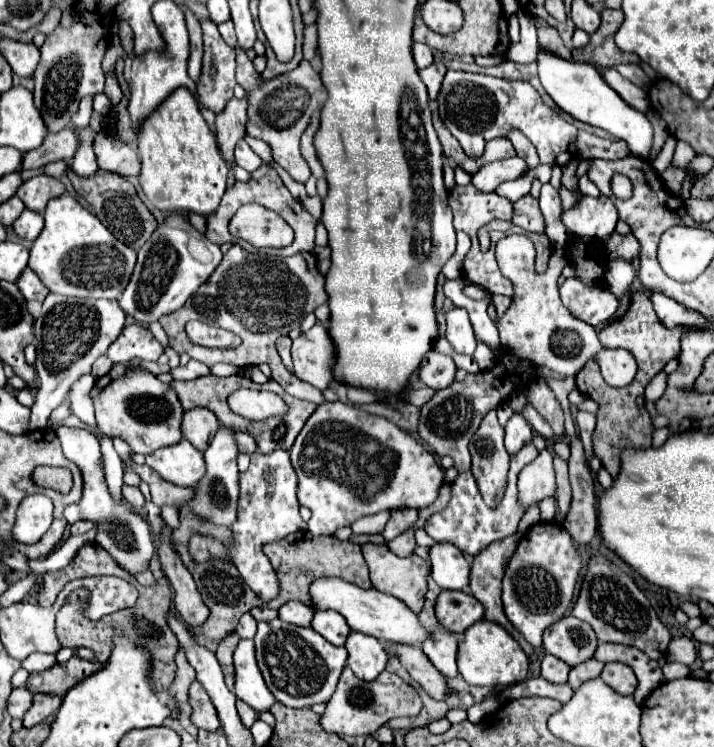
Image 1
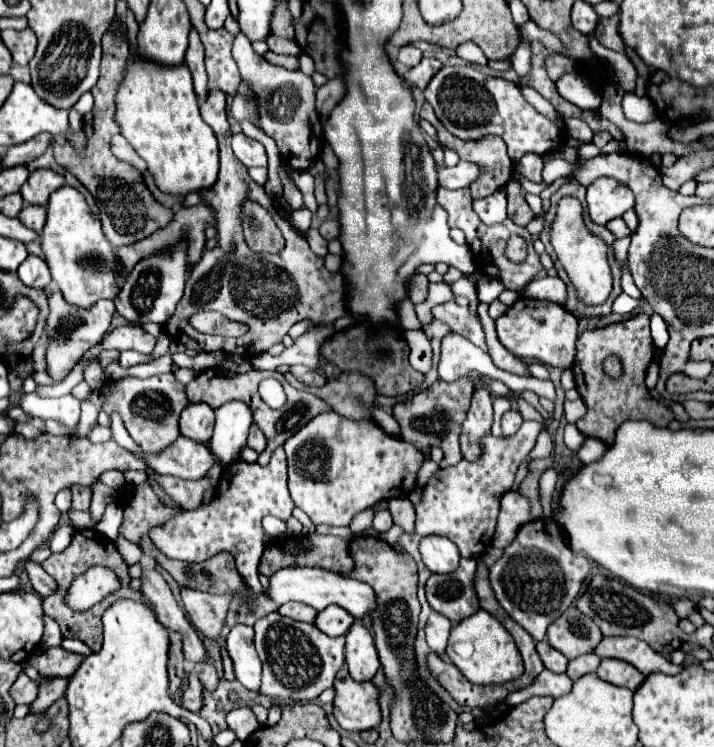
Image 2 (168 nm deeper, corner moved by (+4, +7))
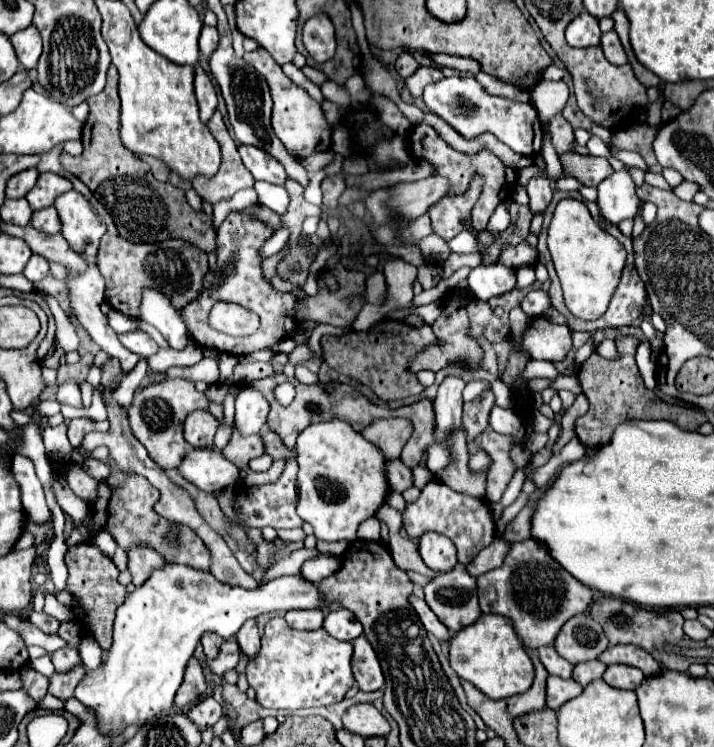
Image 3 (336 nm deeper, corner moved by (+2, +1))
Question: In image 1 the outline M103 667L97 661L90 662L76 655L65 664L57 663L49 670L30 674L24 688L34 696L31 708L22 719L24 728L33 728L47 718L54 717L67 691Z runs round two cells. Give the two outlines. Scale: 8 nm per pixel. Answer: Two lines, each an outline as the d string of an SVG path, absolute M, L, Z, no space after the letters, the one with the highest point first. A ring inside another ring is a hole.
M76 655L65 664L57 663L49 670L30 674L24 688L34 695L46 694L63 699L70 688L101 671L103 667L97 661L90 662Z
M35 694L31 708L24 714L24 728L33 728L33 726L54 717L62 704L62 698L57 696L48 696L46 694Z

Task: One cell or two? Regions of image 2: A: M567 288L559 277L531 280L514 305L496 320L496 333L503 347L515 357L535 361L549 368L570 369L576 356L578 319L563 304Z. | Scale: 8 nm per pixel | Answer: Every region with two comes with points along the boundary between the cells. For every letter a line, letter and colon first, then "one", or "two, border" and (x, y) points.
A: two, border (521, 296), (538, 300), (550, 300), (562, 305)

